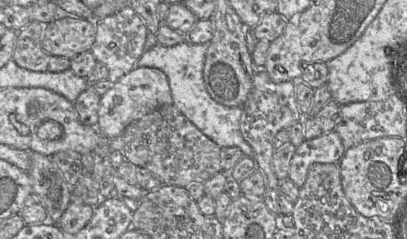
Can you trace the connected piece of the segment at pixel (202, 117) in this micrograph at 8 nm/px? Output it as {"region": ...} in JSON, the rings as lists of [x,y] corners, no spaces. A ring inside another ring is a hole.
{"region":[[[187,40],[173,46],[164,46],[157,43],[143,52],[136,66],[162,70],[169,81],[173,105],[184,116],[221,148],[238,147],[244,155],[253,158],[253,149],[245,141],[240,131],[242,107],[228,107],[216,102],[205,87],[203,68],[207,47],[207,43],[195,44]]]}

